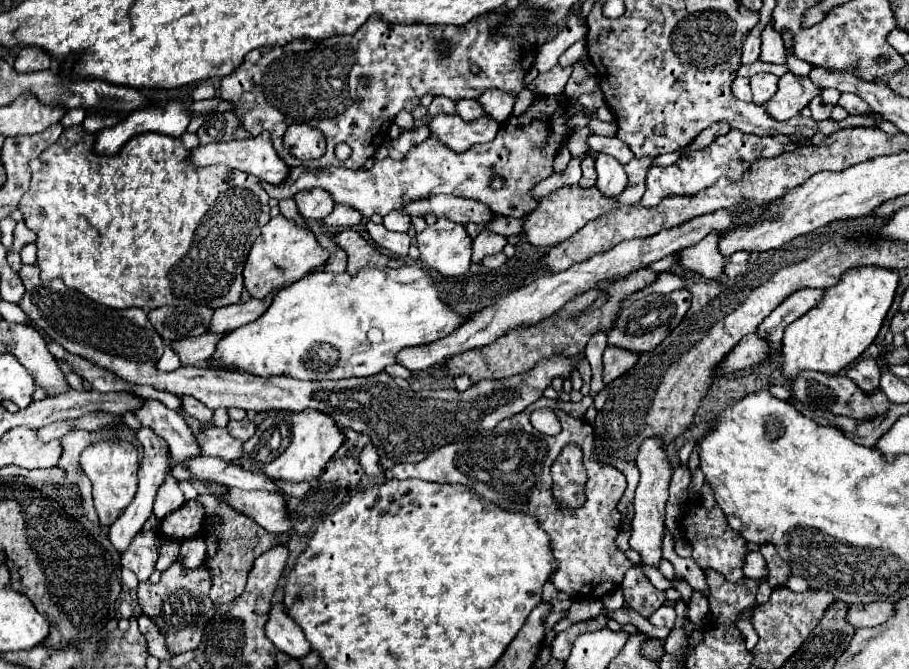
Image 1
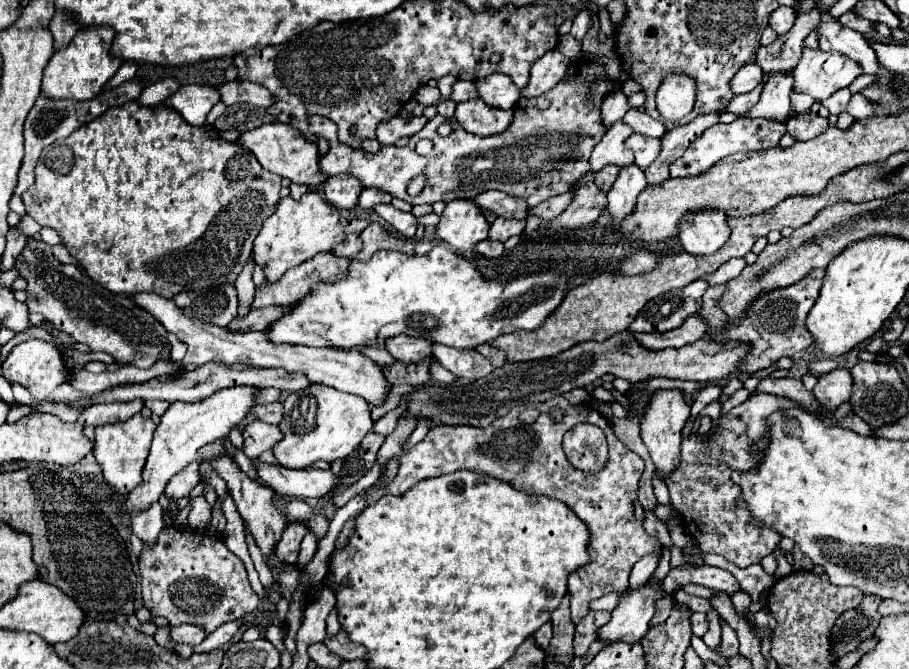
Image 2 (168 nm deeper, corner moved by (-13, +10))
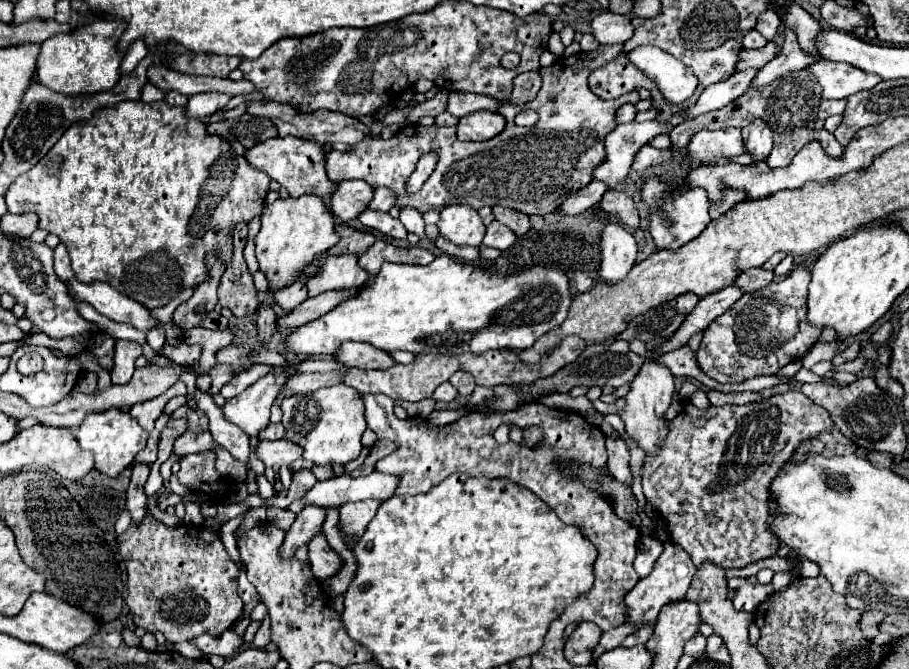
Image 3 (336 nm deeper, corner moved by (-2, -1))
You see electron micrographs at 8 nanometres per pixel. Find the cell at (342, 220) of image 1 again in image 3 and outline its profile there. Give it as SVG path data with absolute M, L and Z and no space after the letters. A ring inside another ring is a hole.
M376 188L376 196L370 202L370 208L388 212L392 206L396 206L396 192L390 192L390 188Z

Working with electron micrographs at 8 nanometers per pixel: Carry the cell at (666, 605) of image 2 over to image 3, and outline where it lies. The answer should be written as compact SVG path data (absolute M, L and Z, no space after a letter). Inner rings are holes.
M646 626L646 628L640 628L640 630L638 630L638 632L634 632L632 636L628 636L628 638L626 638L626 640L624 640L620 646L624 646L624 648L630 648L630 646L646 644L646 642L650 640L650 636L652 636L652 630L654 630L652 626L650 626L650 628L648 628L648 626Z

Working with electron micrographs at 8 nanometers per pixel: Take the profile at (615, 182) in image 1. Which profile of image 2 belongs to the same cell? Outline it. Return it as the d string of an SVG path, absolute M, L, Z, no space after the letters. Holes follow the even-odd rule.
M635 163L627 165L627 169L619 169L619 175L607 193L607 199L609 199L607 211L611 213L615 227L623 221L625 215L633 211L637 195L645 187L647 187L645 175Z

